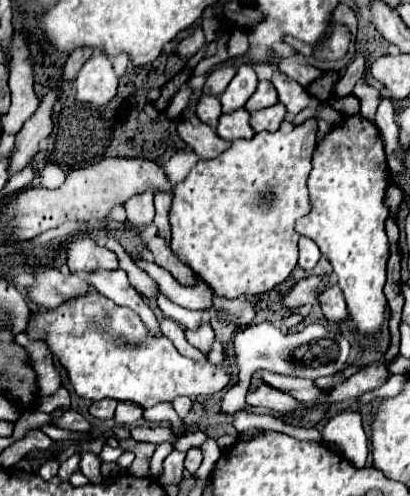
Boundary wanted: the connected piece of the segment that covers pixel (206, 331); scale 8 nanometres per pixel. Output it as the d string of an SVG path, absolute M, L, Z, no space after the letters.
M203 324L197 332L189 332L187 330L185 338L187 338L187 342L191 346L199 348L201 352L209 352L211 346L213 346L213 340L215 340L215 332L213 332L213 328L209 324Z

